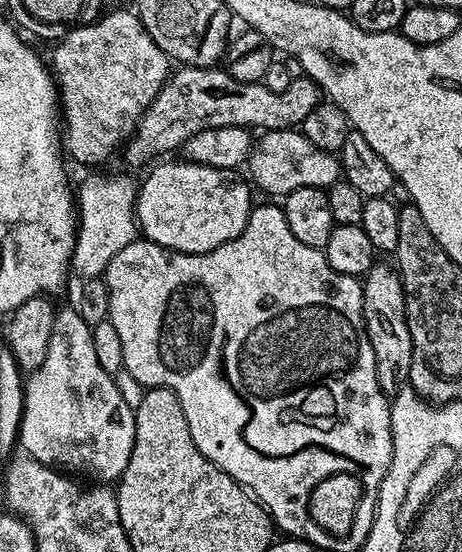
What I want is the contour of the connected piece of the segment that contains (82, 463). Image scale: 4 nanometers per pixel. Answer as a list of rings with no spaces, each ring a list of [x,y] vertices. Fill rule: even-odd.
[[[58,308],[53,319],[53,334],[51,343],[47,347],[47,355],[41,366],[32,370],[24,382],[20,447],[22,445],[25,448],[22,450],[28,456],[50,467],[64,467],[66,470],[82,469],[85,473],[94,473],[97,479],[105,479],[101,477],[117,479],[127,467],[127,459],[135,443],[136,426],[135,411],[125,402],[123,395],[119,395],[114,374],[99,367],[91,326],[83,321],[76,308]]]

